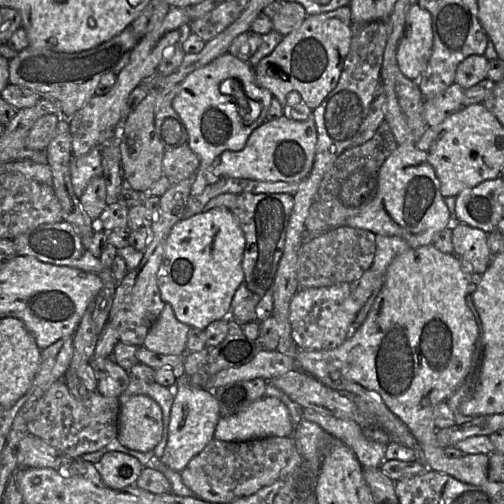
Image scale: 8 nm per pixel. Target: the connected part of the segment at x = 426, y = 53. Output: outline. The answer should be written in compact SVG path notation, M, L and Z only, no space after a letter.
M413 3L408 8L396 49L396 60L404 76L413 81L419 79L427 66L432 46L431 15Z

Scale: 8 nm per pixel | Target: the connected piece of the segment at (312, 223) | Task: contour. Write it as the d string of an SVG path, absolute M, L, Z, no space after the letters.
M384 120L374 135L365 143L343 151L325 173L309 208L305 220L305 233L316 237L336 227L363 210L375 197L381 165L398 146L388 123Z

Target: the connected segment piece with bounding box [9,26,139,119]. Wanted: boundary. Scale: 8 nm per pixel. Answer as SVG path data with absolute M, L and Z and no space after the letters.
M128 26L112 39L82 52L55 52L28 46L9 60L9 83L23 86L41 98L57 102L61 115L69 119L96 95L103 75L118 74L128 64L138 41L131 26Z

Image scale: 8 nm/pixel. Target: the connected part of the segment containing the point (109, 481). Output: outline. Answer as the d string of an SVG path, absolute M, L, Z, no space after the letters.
M116 451L104 454L94 465L103 483L111 489L134 485L144 468L135 457Z

